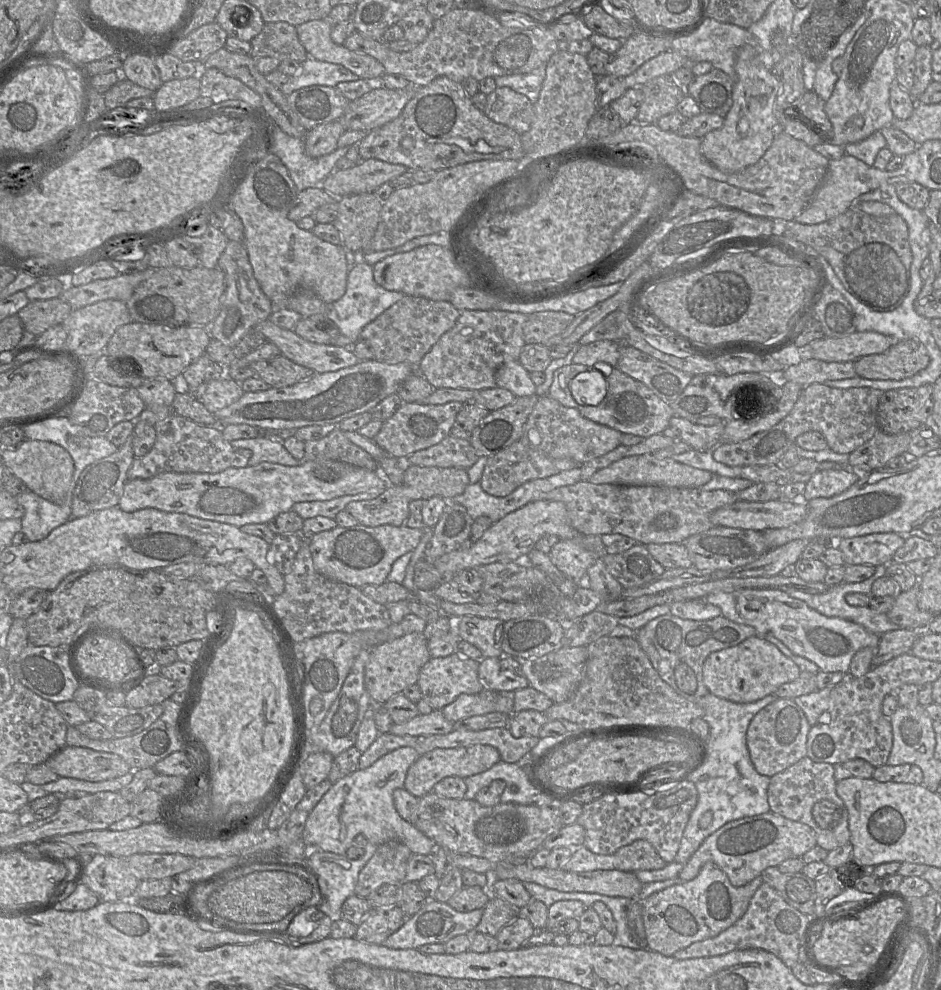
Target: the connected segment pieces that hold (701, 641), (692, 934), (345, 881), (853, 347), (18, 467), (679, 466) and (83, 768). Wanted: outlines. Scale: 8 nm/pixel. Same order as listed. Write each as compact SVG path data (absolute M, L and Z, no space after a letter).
M670 613L659 616L635 632L635 639L653 668L679 695L695 702L709 691L703 683L702 665L712 653L733 647L756 635L749 625L733 622L720 615L710 620L682 619Z
M708 861L694 879L667 887L643 900L642 920L646 935L646 947L664 956L674 956L677 951L694 942L715 937L745 914L753 895L762 883L761 876L758 876L744 886L735 887L730 883L725 872L714 862Z
M368 843L362 858L356 860L351 860L346 855L310 849L307 859L319 876L319 886L325 897L325 901L315 907L327 914L332 921L341 918L343 903L348 897L355 895L359 873L372 858L377 847Z
M867 331L867 332L853 332L842 338L826 338L815 340L804 348L799 348L803 352L804 358L814 358L824 362L855 362L861 357L881 354L892 347L897 342L890 337L882 335L877 332Z
M25 439L15 449L2 449L1 456L3 465L8 467L28 490L55 504L64 503L74 474L74 462L63 447L49 441Z
M651 455L625 456L599 469L590 478L593 484L622 486L663 486L675 488L701 488L708 483L713 473L677 462L672 458L657 459Z
M66 745L44 763L58 777L89 782L102 782L135 771L117 754L99 752L81 746Z

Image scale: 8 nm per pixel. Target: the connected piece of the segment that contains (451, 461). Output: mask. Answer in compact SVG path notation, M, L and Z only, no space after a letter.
M448 435L439 443L407 457L409 465L420 467L462 468L467 470L478 459L469 440Z

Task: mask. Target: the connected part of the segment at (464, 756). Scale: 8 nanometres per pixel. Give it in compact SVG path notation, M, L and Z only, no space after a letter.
M476 744L448 749L437 748L421 755L409 767L404 782L404 789L415 797L422 798L432 792L433 787L446 777L460 777L465 779L490 769L500 760L498 750L490 745Z

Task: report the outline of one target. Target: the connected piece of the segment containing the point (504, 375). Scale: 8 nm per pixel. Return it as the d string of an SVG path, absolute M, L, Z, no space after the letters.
M510 361L499 367L495 373L496 385L511 391L515 397L535 394L536 385L529 378L528 371L519 361Z

